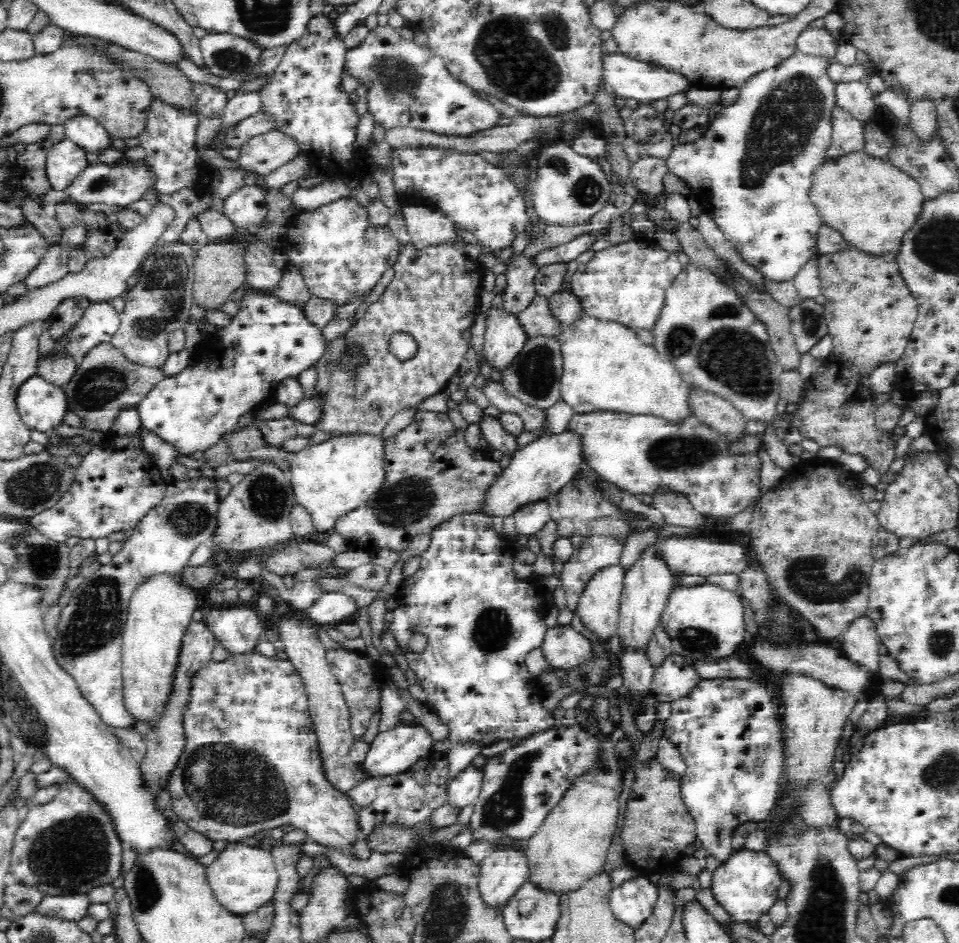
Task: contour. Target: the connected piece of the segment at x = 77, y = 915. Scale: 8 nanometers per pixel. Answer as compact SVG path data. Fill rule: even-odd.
M61 894L46 896L38 910L47 915L55 915L69 921L80 922L88 916L90 910L88 894Z

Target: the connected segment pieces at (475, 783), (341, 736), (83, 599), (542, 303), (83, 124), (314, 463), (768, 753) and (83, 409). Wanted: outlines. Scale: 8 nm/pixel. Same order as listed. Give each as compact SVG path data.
M468 766L451 779L447 785L445 804L453 810L461 811L466 806L473 806L481 791L480 771Z
M292 615L288 618L282 617L278 624L280 627L279 639L285 645L282 656L294 665L307 692L310 715L320 737L320 746L323 747L324 769L326 769L327 777L336 789L347 793L359 782L366 779L369 774L361 768L361 765L353 763L347 755L348 747L352 744L355 736L351 733L350 711L348 703L346 703L346 699L344 698L342 687L340 687L340 681L338 681L336 675L332 673L332 667L327 660L327 651L318 638L318 628L316 626L312 626L312 624L306 620L302 623L302 621L292 619Z
M188 478L179 483L171 482L166 489L163 501L153 508L130 532L120 552L112 556L108 564L104 564L88 576L78 589L73 592L71 600L62 609L61 620L58 624L56 638L52 640L54 655L64 670L67 670L78 683L84 698L95 706L101 720L110 728L131 728L137 722L137 717L131 714L124 699L124 683L122 678L123 659L123 630L127 619L128 602L132 590L140 583L145 575L150 573L166 572L180 574L187 566L188 559L199 542L211 539L212 532L217 524L217 512L221 498L216 492L214 480L206 478Z
M536 296L530 304L530 308L520 312L518 317L526 329L527 337L530 338L534 338L536 335L557 337L563 329L562 319L558 315L554 315L549 299L542 296Z
M85 117L68 120L64 125L65 135L71 142L82 146L90 154L102 155L114 149L114 140L98 122Z
M355 432L348 434L334 434L333 437L319 444L308 445L299 452L291 453L290 470L291 483L295 501L304 505L318 532L331 532L335 520L345 512L358 508L372 495L384 486L387 478L387 438L382 434Z
M731 678L702 679L702 682L694 686L684 698L679 698L676 702L671 703L671 712L672 715L664 722L662 738L672 743L672 746L676 750L679 750L679 755L685 762L685 771L681 774L679 788L683 803L694 819L697 838L702 842L701 846L710 854L709 856L722 864L726 860L729 860L736 851L732 848L732 834L735 833L736 828L740 824L744 824L744 822L760 822L768 818L768 814L772 812L779 798L780 784L783 778L782 776L784 776L782 771L784 770L784 730L781 722L780 702L778 700L778 693L776 692L776 684L771 679L766 683L733 680Z
M111 342L100 344L90 350L84 360L80 362L76 369L76 374L72 381L65 386L64 390L68 395L68 410L74 411L86 421L90 427L98 427L101 432L110 430L116 416L125 408L136 408L141 400L152 391L160 382L166 381L168 374L164 370L164 364L158 366L141 365L129 361Z

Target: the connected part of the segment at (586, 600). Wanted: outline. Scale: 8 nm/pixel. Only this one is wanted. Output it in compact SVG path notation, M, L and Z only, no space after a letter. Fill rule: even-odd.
M619 562L599 568L586 584L577 605L584 626L606 641L618 632L624 575L624 566Z

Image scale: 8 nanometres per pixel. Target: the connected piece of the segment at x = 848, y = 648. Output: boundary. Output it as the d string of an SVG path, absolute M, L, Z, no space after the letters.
M864 616L853 621L840 640L843 656L856 665L865 666L872 675L880 672L879 638L870 619Z

